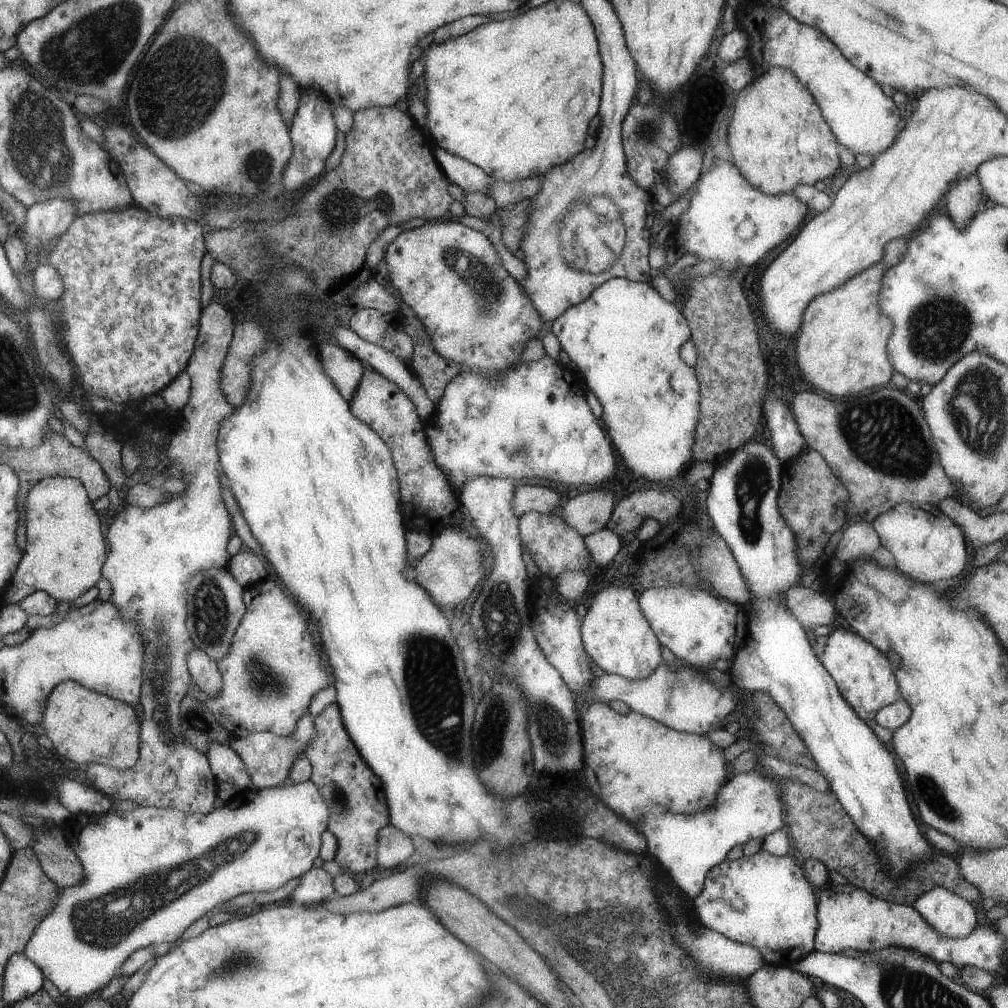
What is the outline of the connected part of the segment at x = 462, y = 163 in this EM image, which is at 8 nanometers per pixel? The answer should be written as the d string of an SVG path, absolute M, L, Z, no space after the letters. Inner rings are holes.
M435 147L433 152L436 155L437 164L444 173L445 178L453 184L457 184L465 192L481 192L489 194L489 177L481 168L469 164L466 160L445 152L443 148Z

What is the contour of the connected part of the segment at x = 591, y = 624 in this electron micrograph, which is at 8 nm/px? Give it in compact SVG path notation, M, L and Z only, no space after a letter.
M608 584L593 595L590 606L581 620L581 644L589 660L603 673L613 673L639 680L652 674L660 664L661 646L644 614L637 608L637 600L629 586Z

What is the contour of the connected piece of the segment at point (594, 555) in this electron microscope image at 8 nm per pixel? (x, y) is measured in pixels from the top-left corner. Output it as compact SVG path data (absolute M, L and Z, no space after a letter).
M600 528L583 537L589 558L597 566L609 566L615 554L621 550L625 538L617 536L609 528Z

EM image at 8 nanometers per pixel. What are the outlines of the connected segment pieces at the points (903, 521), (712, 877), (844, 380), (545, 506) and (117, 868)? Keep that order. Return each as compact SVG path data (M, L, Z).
M897 503L872 520L880 544L891 552L896 570L924 585L947 580L962 574L968 560L960 525L938 507L924 507L913 503Z
M760 849L751 856L741 856L709 868L701 894L691 899L699 921L729 940L743 942L760 952L767 964L788 966L809 954L815 930L815 896L811 884L789 856L773 856Z
M883 260L871 264L835 290L815 296L805 306L800 335L795 340L795 362L813 390L829 394L831 398L845 399L890 382L893 370L887 344L893 324L881 314L877 304L885 269Z
M518 485L513 494L512 508L515 516L535 511L539 514L555 513L559 508L560 496L547 485Z
M311 778L299 784L286 782L279 787L243 790L229 799L224 806L208 812L207 814L184 813L175 809L158 809L136 806L132 810L110 811L105 814L95 814L93 822L84 824L78 832L75 850L79 854L79 860L85 867L85 882L79 886L61 888L61 896L53 912L49 912L37 926L33 938L29 940L26 954L41 968L45 978L50 980L58 990L71 1000L81 1000L85 996L92 997L103 990L105 986L112 984L111 980L119 973L119 968L125 964L125 960L133 951L146 947L148 944L160 942L175 942L183 934L185 929L199 917L207 914L216 904L226 902L233 896L244 892L271 892L280 888L287 880L304 875L311 868L313 860L320 852L321 836L327 828L329 810L323 802L323 796L319 794L319 788L311 782Z

